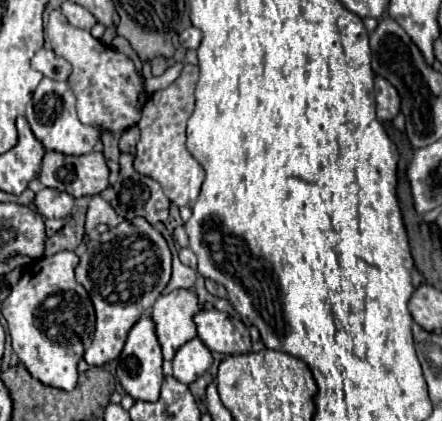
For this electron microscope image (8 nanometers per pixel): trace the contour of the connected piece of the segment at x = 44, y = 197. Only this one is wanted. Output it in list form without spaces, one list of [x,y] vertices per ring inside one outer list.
[[[44,188],[34,198],[36,210],[46,218],[66,218],[74,208],[74,198],[68,192],[60,192],[54,188]]]

